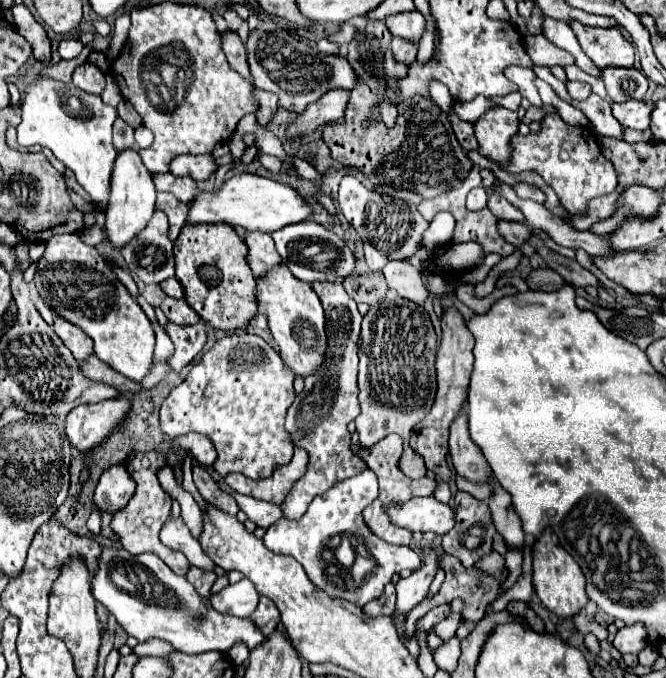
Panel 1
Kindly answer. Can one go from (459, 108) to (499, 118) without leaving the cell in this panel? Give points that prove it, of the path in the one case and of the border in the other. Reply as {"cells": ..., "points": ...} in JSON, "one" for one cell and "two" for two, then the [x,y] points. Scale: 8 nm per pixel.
{"cells":"two","points":[[474,122],[480,119],[480,117],[483,117],[490,109],[495,109],[496,107],[499,107]]}

